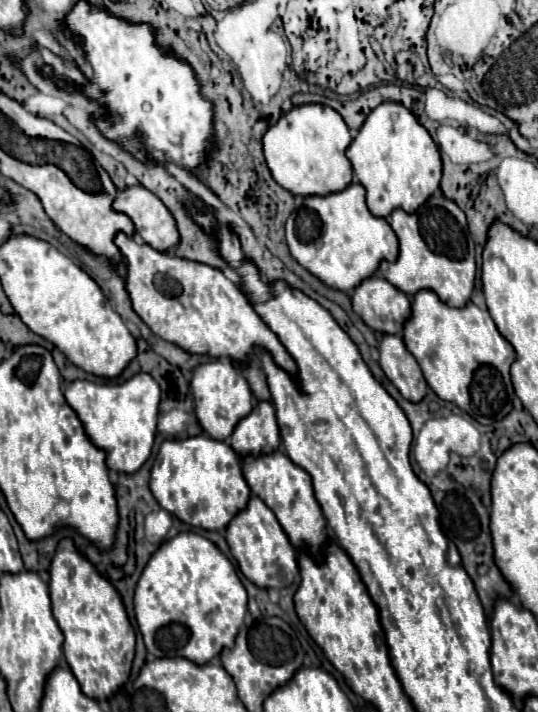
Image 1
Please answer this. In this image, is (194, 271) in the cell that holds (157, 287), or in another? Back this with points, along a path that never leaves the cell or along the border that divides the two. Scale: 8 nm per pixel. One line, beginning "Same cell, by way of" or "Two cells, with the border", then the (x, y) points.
Same cell, by way of (173, 272)

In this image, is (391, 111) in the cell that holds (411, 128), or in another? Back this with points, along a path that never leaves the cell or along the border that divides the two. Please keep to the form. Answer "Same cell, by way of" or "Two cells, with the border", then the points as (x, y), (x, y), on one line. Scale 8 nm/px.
Same cell, by way of (403, 111)

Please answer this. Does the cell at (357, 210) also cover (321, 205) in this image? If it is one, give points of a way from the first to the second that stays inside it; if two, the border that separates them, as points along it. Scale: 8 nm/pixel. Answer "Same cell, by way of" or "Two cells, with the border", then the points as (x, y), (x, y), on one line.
Same cell, by way of (346, 203)

